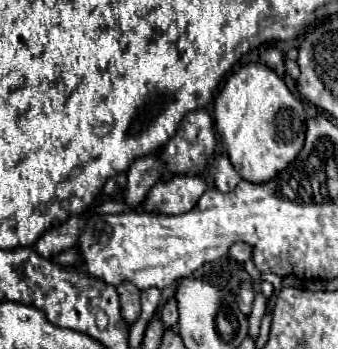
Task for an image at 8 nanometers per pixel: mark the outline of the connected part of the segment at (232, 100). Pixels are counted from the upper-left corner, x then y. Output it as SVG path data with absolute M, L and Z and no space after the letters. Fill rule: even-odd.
M253 62L233 72L213 102L213 118L233 168L249 182L267 182L295 160L305 142L303 104L265 64Z

